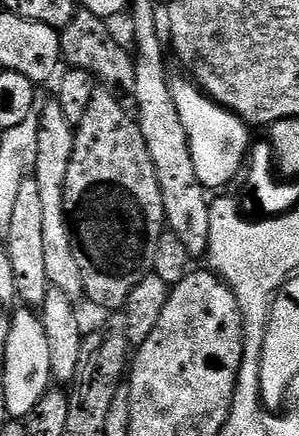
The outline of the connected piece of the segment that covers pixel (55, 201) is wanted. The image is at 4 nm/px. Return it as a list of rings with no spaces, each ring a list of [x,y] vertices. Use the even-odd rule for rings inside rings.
[[[49,99],[42,109],[40,106],[39,116],[38,158],[35,159],[31,176],[39,183],[39,196],[43,207],[43,248],[47,279],[52,288],[63,291],[63,295],[77,299],[84,294],[85,288],[83,275],[79,275],[79,263],[75,260],[73,232],[69,230],[69,217],[65,213],[67,167],[71,167],[75,131],[67,117],[63,115],[63,107],[59,107],[56,99]]]

